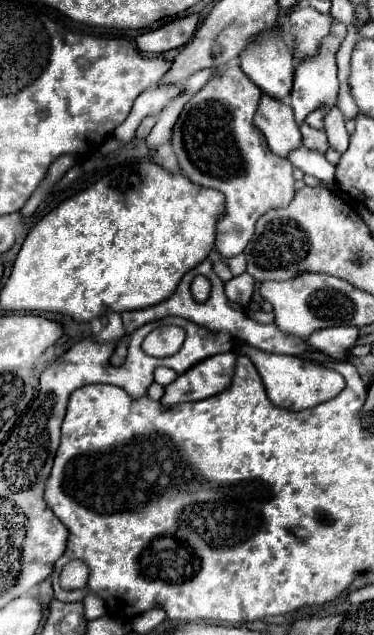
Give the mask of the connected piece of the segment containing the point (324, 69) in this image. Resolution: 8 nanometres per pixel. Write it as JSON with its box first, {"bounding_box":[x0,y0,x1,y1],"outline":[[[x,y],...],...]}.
{"bounding_box":[290,21,346,123],"outline":[[[336,21],[332,27],[332,33],[322,41],[320,45],[320,55],[314,59],[306,59],[298,63],[296,73],[294,73],[294,87],[290,93],[290,105],[296,115],[296,123],[302,123],[308,113],[320,107],[332,107],[336,105],[336,95],[338,95],[338,79],[336,79],[336,51],[346,35],[346,25]]]}

